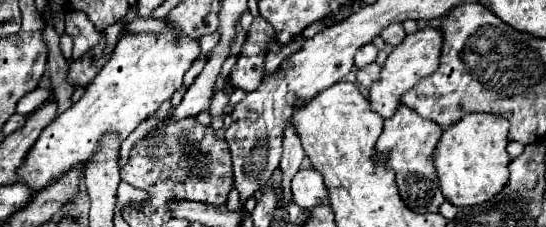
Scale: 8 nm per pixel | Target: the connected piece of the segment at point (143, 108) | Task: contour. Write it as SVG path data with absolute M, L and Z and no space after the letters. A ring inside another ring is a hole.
M167 28L165 36L133 34L117 42L109 62L99 70L85 94L69 110L59 114L37 138L17 168L17 178L31 190L41 190L71 168L85 164L101 146L103 136L115 134L123 142L143 120L155 116L165 100L183 84L185 72L199 56L199 42ZM181 36L183 40L173 40Z

